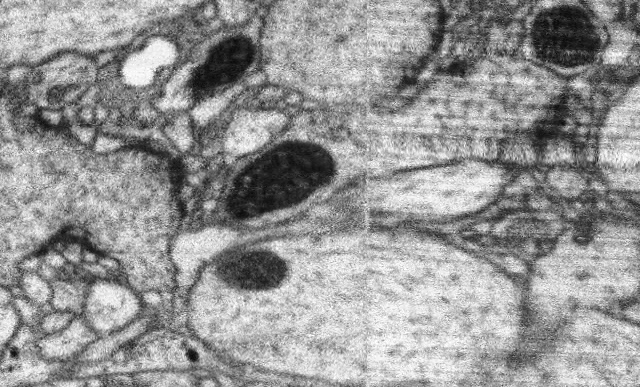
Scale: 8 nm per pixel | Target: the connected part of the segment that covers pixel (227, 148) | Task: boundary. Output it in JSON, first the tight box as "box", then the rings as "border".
{"box":[220,105,291,159],"border":[[[250,105],[247,108],[236,108],[228,113],[223,120],[224,131],[220,135],[224,153],[230,153],[236,159],[260,151],[268,145],[278,133],[281,133],[290,123],[291,116],[278,108],[265,109],[259,105]]]}

